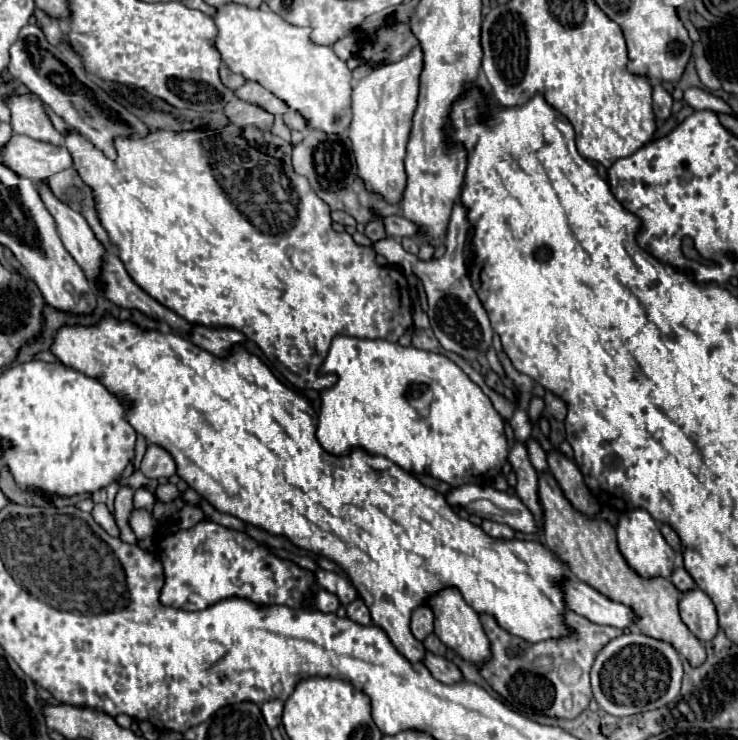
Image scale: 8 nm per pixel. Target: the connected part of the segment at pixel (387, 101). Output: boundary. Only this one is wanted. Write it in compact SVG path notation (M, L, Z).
M417 46L401 62L369 72L353 88L353 122L349 128L349 138L357 160L357 176L363 180L369 192L383 196L383 200L389 204L399 204L407 184L403 160L417 108L421 70L423 52Z

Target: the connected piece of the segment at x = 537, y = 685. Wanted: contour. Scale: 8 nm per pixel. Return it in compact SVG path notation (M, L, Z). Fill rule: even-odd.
M565 612L565 624L571 628L571 634L561 638L551 638L543 642L527 642L521 640L507 630L503 630L497 620L489 614L481 614L483 630L491 644L491 658L479 666L479 674L489 682L489 686L505 698L517 712L543 712L545 716L555 718L575 718L579 716L591 702L591 686L589 686L589 670L597 656L597 652L611 640L621 636L623 632L613 626L599 626L575 612ZM539 656L553 658L553 670L539 672L535 660ZM563 674L569 682L563 680Z

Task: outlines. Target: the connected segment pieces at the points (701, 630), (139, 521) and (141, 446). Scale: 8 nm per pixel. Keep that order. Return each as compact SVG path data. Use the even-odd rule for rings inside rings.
M693 588L691 592L683 594L679 602L679 610L681 610L683 622L697 636L697 640L701 642L713 640L713 636L719 630L717 612L711 598L703 590Z
M133 510L131 528L137 534L137 540L145 540L153 536L153 516L147 510Z
M137 435L137 440L135 444L135 456L133 460L134 469L137 470L140 467L143 456L146 452L147 444L145 438L141 435Z

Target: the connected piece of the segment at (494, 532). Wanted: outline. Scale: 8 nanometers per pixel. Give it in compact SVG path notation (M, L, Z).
M483 520L481 528L491 538L503 538L503 540L511 540L513 538L513 530L507 524L499 524L499 522L493 522L493 520Z

